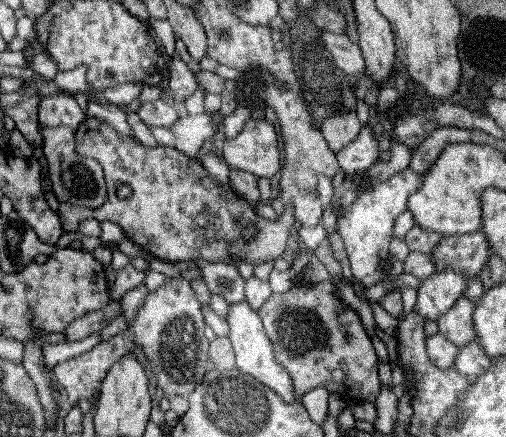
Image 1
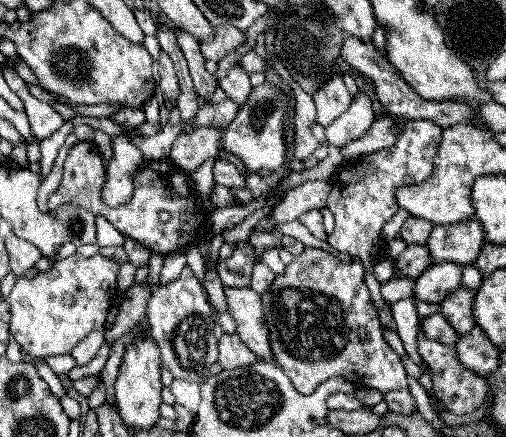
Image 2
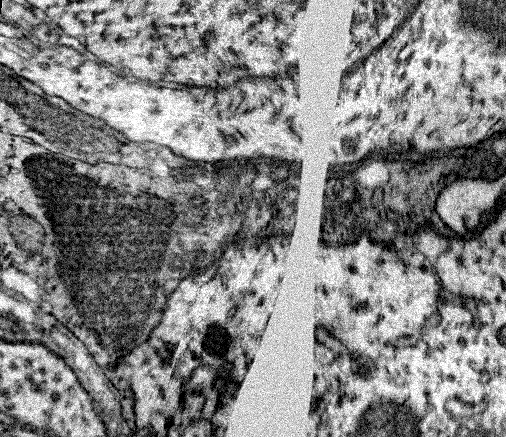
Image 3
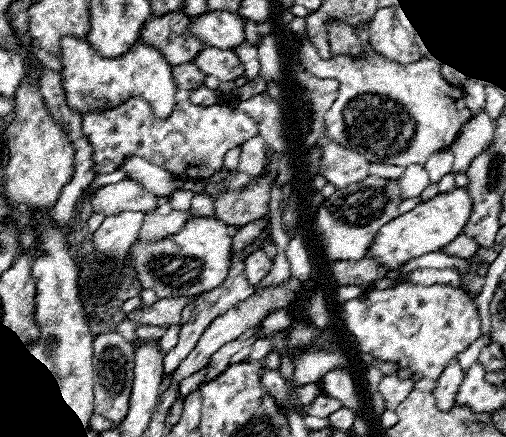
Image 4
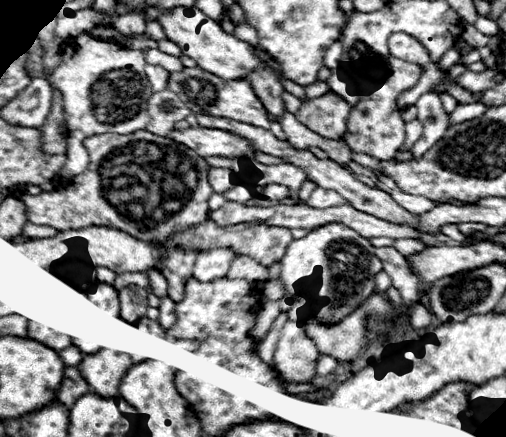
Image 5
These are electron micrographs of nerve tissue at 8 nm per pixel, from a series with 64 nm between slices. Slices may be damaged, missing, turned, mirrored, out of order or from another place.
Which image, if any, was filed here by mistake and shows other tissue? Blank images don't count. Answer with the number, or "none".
3

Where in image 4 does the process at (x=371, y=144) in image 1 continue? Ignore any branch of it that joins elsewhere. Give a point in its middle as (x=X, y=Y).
(x=126, y=193)

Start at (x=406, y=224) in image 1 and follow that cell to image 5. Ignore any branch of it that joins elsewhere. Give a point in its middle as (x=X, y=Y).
(x=165, y=311)

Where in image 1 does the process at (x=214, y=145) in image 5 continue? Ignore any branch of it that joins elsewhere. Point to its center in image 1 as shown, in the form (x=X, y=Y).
(x=254, y=352)

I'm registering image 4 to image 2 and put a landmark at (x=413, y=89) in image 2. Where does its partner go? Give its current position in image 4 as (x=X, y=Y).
(x=67, y=164)

